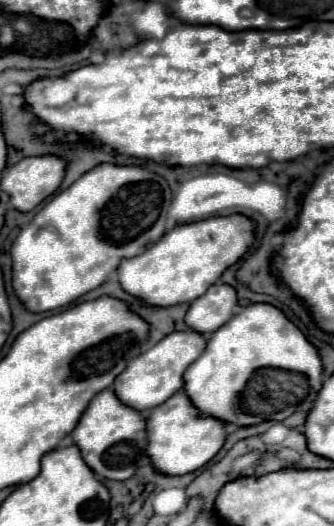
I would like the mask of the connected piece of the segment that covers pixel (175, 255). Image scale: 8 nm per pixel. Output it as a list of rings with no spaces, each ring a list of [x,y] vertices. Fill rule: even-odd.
[[[244,215],[214,217],[206,221],[178,225],[164,233],[158,243],[142,255],[118,265],[118,281],[122,291],[146,303],[146,307],[172,307],[190,303],[200,297],[214,281],[220,279],[226,267],[236,263],[254,241],[254,223]]]

